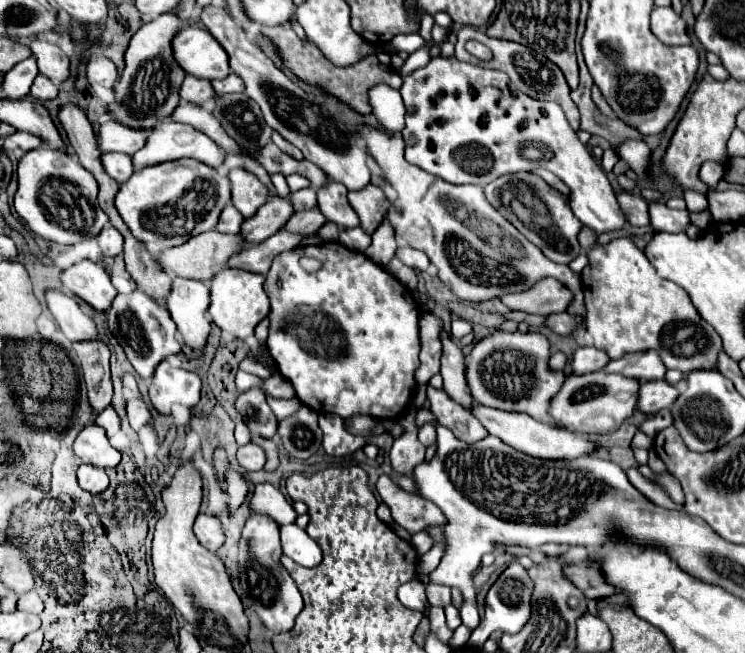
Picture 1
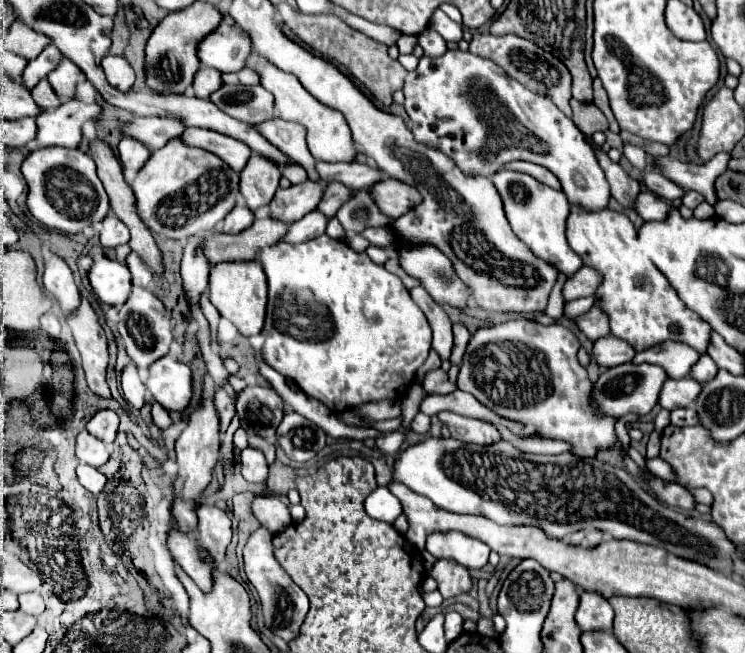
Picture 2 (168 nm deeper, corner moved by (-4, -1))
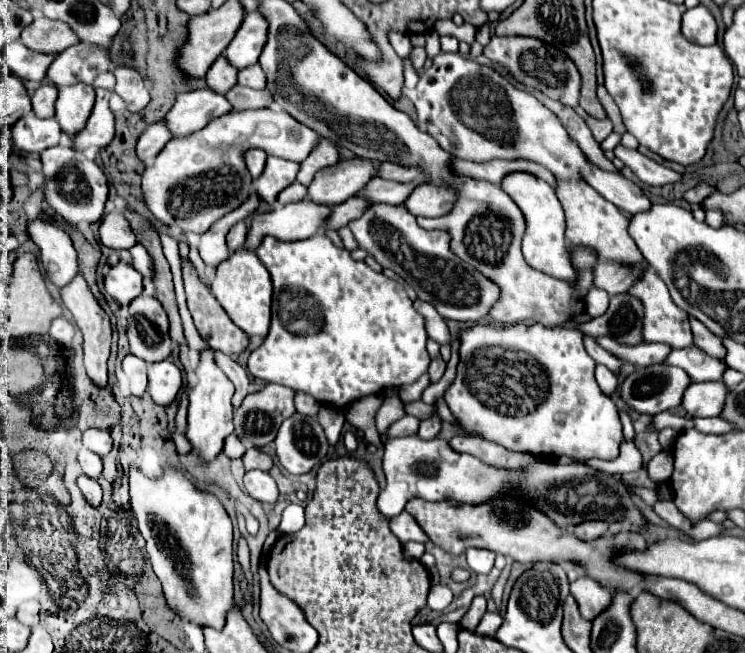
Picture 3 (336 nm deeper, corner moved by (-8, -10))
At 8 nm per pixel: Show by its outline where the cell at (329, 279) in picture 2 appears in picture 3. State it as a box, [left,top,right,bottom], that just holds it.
[247,235,429,409]

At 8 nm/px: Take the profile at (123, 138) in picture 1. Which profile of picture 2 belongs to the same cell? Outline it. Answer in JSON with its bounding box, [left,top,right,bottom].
[123,116,187,150]

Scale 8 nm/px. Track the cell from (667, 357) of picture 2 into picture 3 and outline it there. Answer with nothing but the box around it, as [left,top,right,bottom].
[663,345,727,383]

